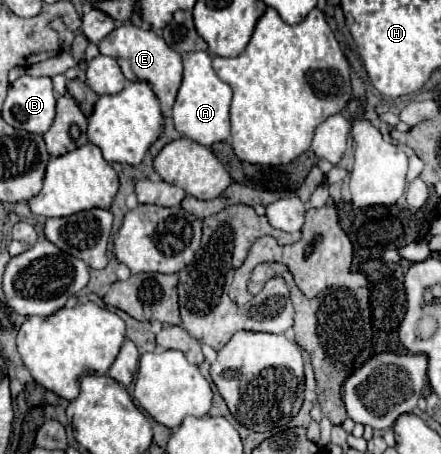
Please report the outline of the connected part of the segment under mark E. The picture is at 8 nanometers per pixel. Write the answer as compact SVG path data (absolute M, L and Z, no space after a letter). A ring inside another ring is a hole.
M125 23L121 27L115 27L105 39L99 43L99 51L103 55L115 57L123 75L129 81L145 81L151 85L153 93L157 95L161 103L161 111L167 115L175 103L179 85L181 85L181 75L183 75L183 65L181 65L181 55L173 53L169 45L165 45L163 37L159 37L151 29L141 29L131 23Z

